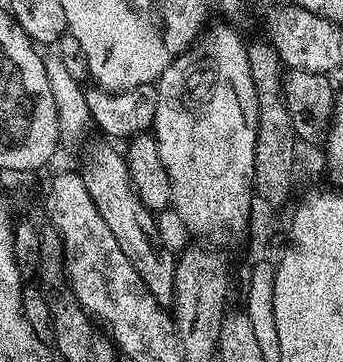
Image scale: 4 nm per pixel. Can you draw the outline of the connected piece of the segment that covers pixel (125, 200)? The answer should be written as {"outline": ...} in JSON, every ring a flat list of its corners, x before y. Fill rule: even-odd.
{"outline":[[96,147,92,157,85,161,82,174,94,206,98,208,98,213,102,213,102,221,106,221,110,233,114,233,114,241,118,241,126,257,130,257,130,265,138,269,138,277,142,277,150,293,154,293,154,297,165,309,171,308,177,256,171,255,160,244,160,231,156,228,157,216,138,197,128,173,127,158,121,152,119,155,112,147]]}

